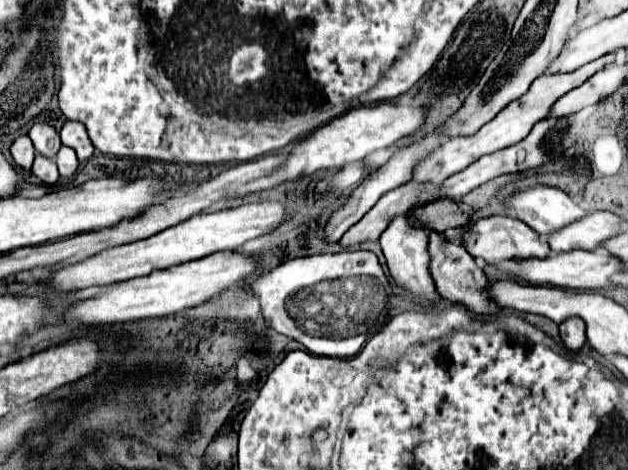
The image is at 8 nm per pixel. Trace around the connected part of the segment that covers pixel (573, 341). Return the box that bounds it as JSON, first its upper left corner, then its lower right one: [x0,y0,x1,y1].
[560,318,586,352]

